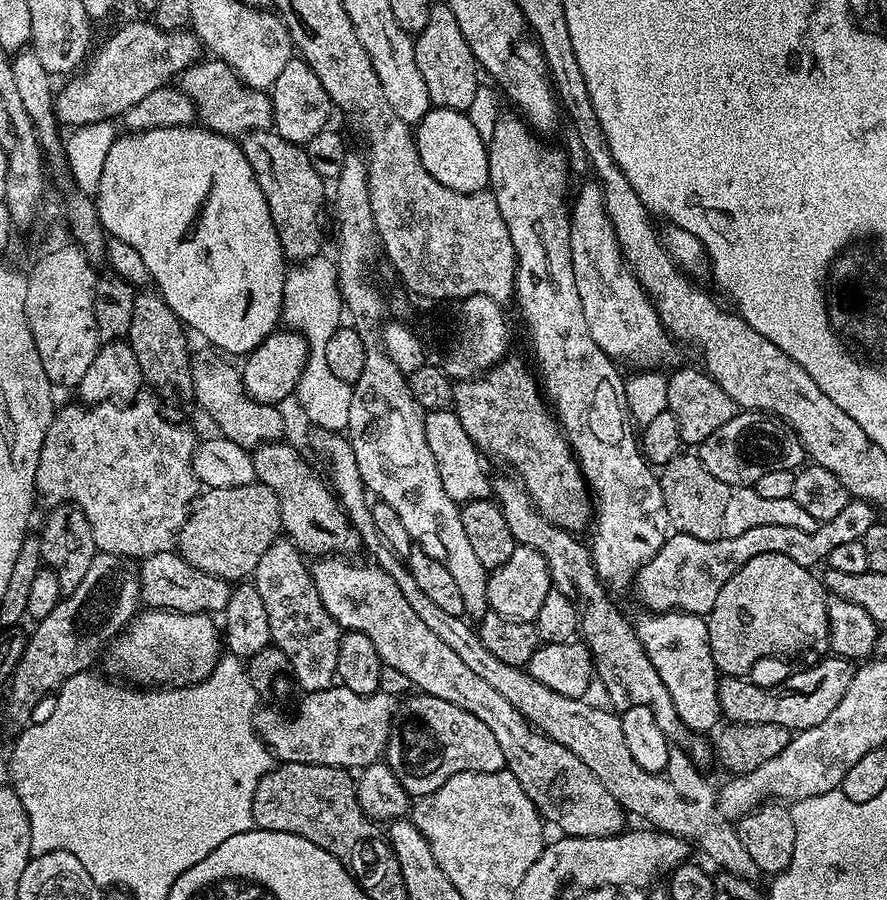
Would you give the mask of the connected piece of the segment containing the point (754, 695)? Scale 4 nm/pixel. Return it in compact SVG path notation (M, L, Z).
M831 654L825 656L825 660L818 661L813 668L794 673L785 684L777 688L751 684L748 678L724 676L716 686L723 719L734 724L774 722L793 733L805 732L818 726L818 722L823 722L834 711L834 706L842 702L842 694L846 694L850 688L857 669L851 660Z

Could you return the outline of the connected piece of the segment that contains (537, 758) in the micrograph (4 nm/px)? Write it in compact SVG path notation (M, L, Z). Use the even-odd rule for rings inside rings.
M339 555L326 556L317 559L310 568L312 581L318 590L318 598L322 598L322 606L326 606L330 618L334 618L334 622L340 625L341 629L366 634L366 638L374 642L374 650L380 655L381 665L394 666L394 670L406 674L409 685L416 687L417 684L420 687L417 689L423 695L442 698L442 702L450 702L474 714L478 722L486 722L486 726L490 726L490 734L494 734L498 746L502 746L502 758L507 771L512 772L514 778L518 778L518 786L522 786L522 790L526 790L528 797L536 803L536 810L541 817L549 825L552 823L554 827L561 828L559 831L563 835L598 838L617 836L619 832L625 831L624 809L620 807L614 794L610 794L606 786L598 782L590 766L586 766L586 762L582 762L578 754L566 750L566 746L554 742L543 732L537 732L521 712L514 710L514 706L510 706L510 702L506 702L506 698L498 694L498 690L492 689L484 679L478 678L478 674L474 674L474 670L470 670L470 666L466 666L466 662L462 662L462 658L458 658L458 654L454 654L454 650L450 650L450 646L446 646L446 642L442 642L438 634L433 634L422 622L422 618L418 618L418 614L414 614L410 602L402 598L402 590L398 590L390 574L376 567L375 563L351 564L348 560L351 559L341 558Z

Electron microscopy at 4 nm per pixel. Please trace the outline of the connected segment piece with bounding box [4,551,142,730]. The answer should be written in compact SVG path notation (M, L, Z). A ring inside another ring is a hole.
M97 551L90 562L90 570L86 570L86 578L82 578L74 591L67 593L58 606L35 625L7 689L8 701L4 704L6 723L13 724L16 730L27 728L33 723L36 707L43 702L44 696L51 697L61 684L74 678L74 674L87 672L91 654L100 640L109 633L119 634L128 627L142 604L140 577L137 569L128 564L131 563L123 556Z

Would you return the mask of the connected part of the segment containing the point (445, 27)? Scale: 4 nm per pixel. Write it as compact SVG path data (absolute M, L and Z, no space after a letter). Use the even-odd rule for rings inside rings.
M442 2L431 5L426 26L414 36L414 62L422 70L422 82L426 82L426 94L437 108L449 108L467 113L470 102L478 99L476 72L478 65L454 14Z

